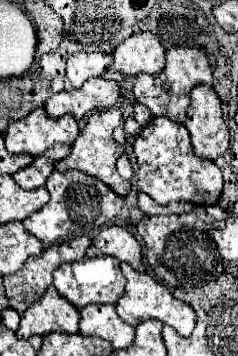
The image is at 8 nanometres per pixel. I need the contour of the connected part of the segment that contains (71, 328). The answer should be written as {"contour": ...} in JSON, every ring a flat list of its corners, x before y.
{"contour":[[50,285,46,293,22,313,16,335,20,339,28,339,32,335,48,335,52,331,78,333,78,319,78,309,60,297,58,291]]}

